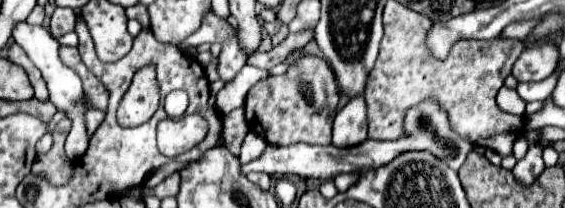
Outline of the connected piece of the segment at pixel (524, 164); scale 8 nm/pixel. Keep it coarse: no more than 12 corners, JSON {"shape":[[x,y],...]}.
{"shape":[[529,141],[513,173],[525,185],[545,169],[539,141]]}

